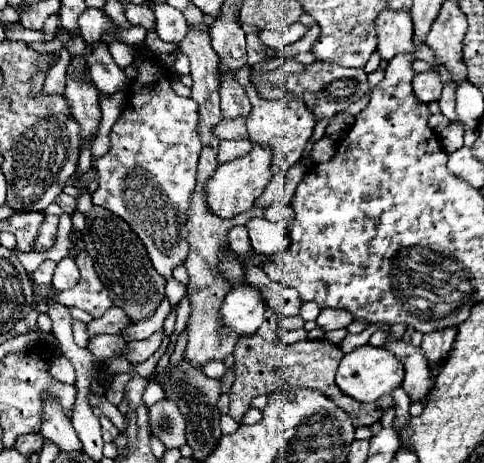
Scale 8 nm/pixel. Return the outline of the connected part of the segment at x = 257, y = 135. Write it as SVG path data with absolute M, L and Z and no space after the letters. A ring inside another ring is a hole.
M246 64L237 72L237 80L246 91L252 105L252 112L246 122L248 138L254 144L260 144L272 150L272 166L288 170L300 160L304 146L314 132L314 126L316 126L314 114L310 112L310 108L302 104L302 100L270 100L270 102L262 100L250 82L250 70L252 67Z

